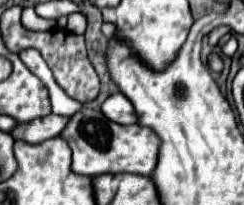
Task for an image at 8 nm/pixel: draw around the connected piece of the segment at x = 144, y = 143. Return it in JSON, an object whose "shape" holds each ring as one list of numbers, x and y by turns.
{"shape":[[84,107,78,115,70,117,66,131,62,135,72,149,72,169,82,175,104,175,104,173,138,173,152,175,158,165,160,155,160,137,154,135,150,127,142,125,118,125,102,115,102,111,94,111]]}

